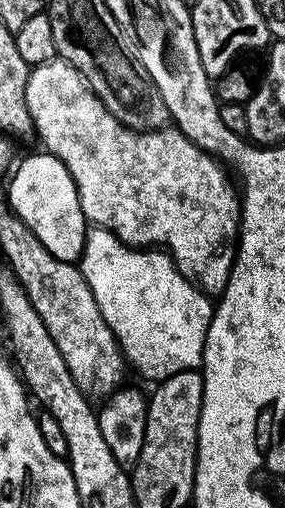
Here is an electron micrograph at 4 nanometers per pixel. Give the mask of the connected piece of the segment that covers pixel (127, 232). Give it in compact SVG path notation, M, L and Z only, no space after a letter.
M55 58L43 64L36 64L31 67L26 97L28 98L28 110L34 119L34 127L37 135L39 137L42 135L41 147L45 149L45 151L51 152L56 158L60 158L60 162L64 162L64 166L68 166L68 174L72 174L72 178L78 187L80 206L84 210L87 221L89 221L91 225L107 228L112 234L116 234L120 237L125 244L132 244L135 246L161 246L165 251L170 253L170 257L174 259L175 266L181 270L196 287L201 288L203 292L207 294L220 294L225 290L230 272L234 269L234 254L238 250L242 202L235 181L233 184L233 182L226 177L227 169L217 156L210 156L207 154L200 146L193 144L179 128L173 126L155 128L153 132L136 132L132 128L124 127L122 123L106 109L104 102L100 102L100 98L90 89L84 77L79 74L68 61L61 58Z

